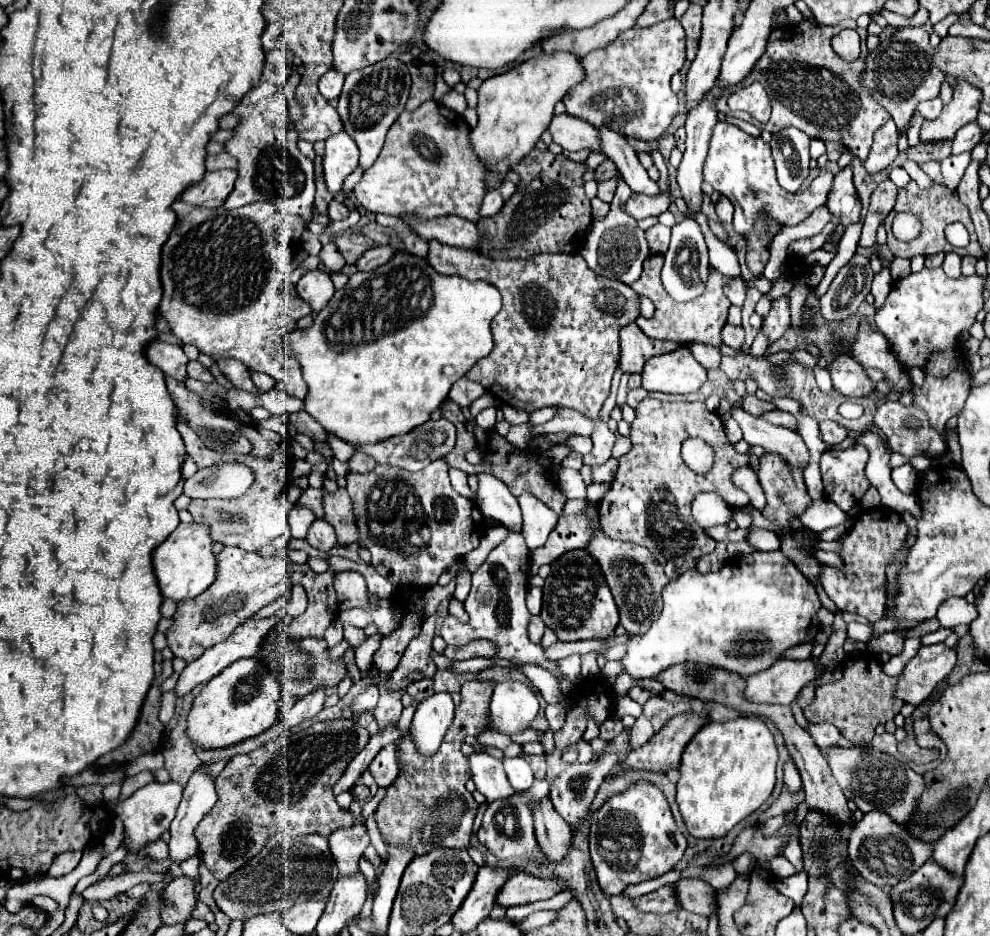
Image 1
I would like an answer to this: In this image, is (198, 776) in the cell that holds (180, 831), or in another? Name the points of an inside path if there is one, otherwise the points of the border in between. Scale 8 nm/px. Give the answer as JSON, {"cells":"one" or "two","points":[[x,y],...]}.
{"cells":"one","points":[[194,808]]}

